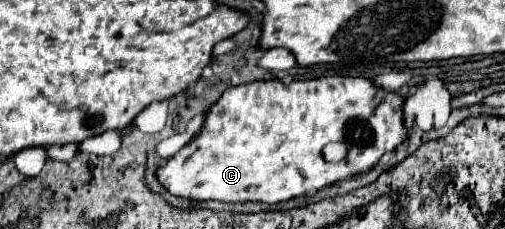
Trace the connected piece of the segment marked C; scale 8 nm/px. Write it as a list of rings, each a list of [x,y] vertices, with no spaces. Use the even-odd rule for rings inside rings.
[[[324,76],[324,78],[314,78],[314,80],[292,80],[290,84],[284,84],[282,80],[258,80],[258,82],[250,82],[250,84],[242,84],[242,86],[234,86],[228,88],[222,98],[208,110],[208,118],[204,122],[202,132],[188,144],[184,146],[178,154],[174,154],[172,158],[166,160],[164,166],[158,168],[158,180],[174,194],[174,196],[184,196],[184,198],[192,198],[192,200],[220,200],[220,202],[266,202],[266,204],[276,204],[276,202],[284,202],[290,198],[296,198],[300,194],[306,192],[318,192],[330,184],[334,184],[336,180],[346,180],[358,174],[368,172],[370,168],[374,168],[380,158],[388,152],[394,152],[402,142],[408,140],[408,128],[404,126],[404,106],[406,96],[400,92],[390,92],[384,88],[378,88],[372,80],[368,78],[352,78],[352,76]],[[328,142],[346,142],[350,146],[348,156],[340,162],[326,162],[322,156],[322,148]]]

